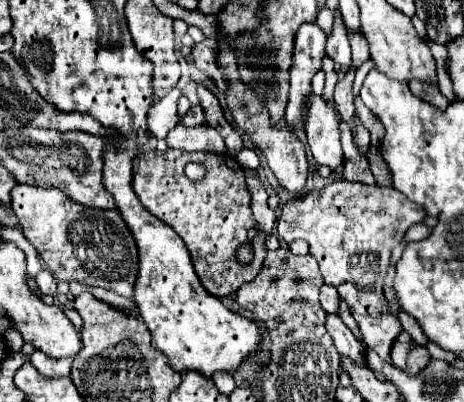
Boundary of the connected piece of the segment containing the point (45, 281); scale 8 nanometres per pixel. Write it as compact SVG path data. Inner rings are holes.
M47 269L39 271L37 277L35 277L35 281L37 281L37 285L39 285L41 295L53 295L53 297L57 295L57 281L55 281L55 277L53 277Z

